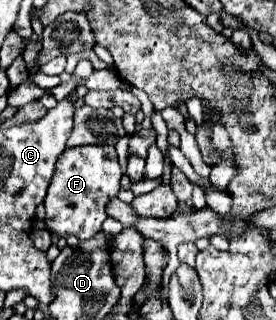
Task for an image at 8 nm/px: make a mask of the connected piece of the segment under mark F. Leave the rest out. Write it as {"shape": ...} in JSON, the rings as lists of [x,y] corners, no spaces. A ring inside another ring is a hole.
{"shape":[[[81,145],[65,149],[57,161],[57,169],[45,197],[45,223],[49,231],[59,237],[75,235],[77,239],[91,239],[101,231],[103,221],[107,219],[105,205],[109,195],[119,193],[119,181],[121,165],[113,145]]]}

